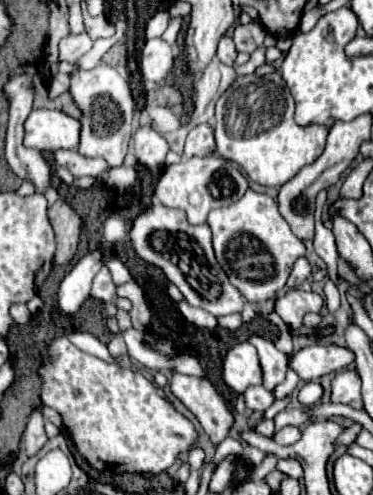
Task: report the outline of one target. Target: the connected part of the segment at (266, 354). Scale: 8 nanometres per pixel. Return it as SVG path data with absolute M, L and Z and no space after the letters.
M249 337L249 343L255 345L255 349L259 353L259 363L261 363L261 371L263 371L263 387L273 391L273 387L285 379L287 357L281 351L277 351L269 339Z

